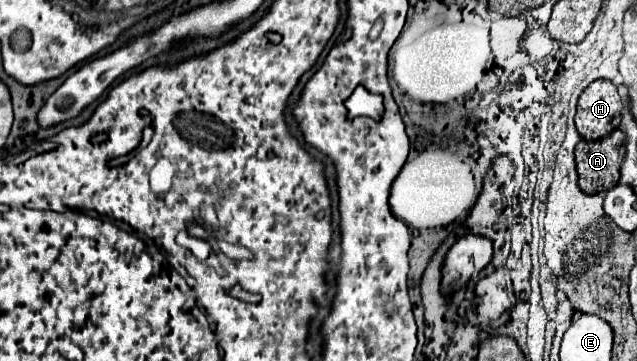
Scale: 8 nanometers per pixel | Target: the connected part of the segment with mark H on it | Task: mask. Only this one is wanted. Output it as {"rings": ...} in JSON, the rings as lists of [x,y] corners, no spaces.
{"rings":[[[611,80],[591,82],[577,102],[575,126],[587,140],[597,140],[621,124],[621,98]]]}

